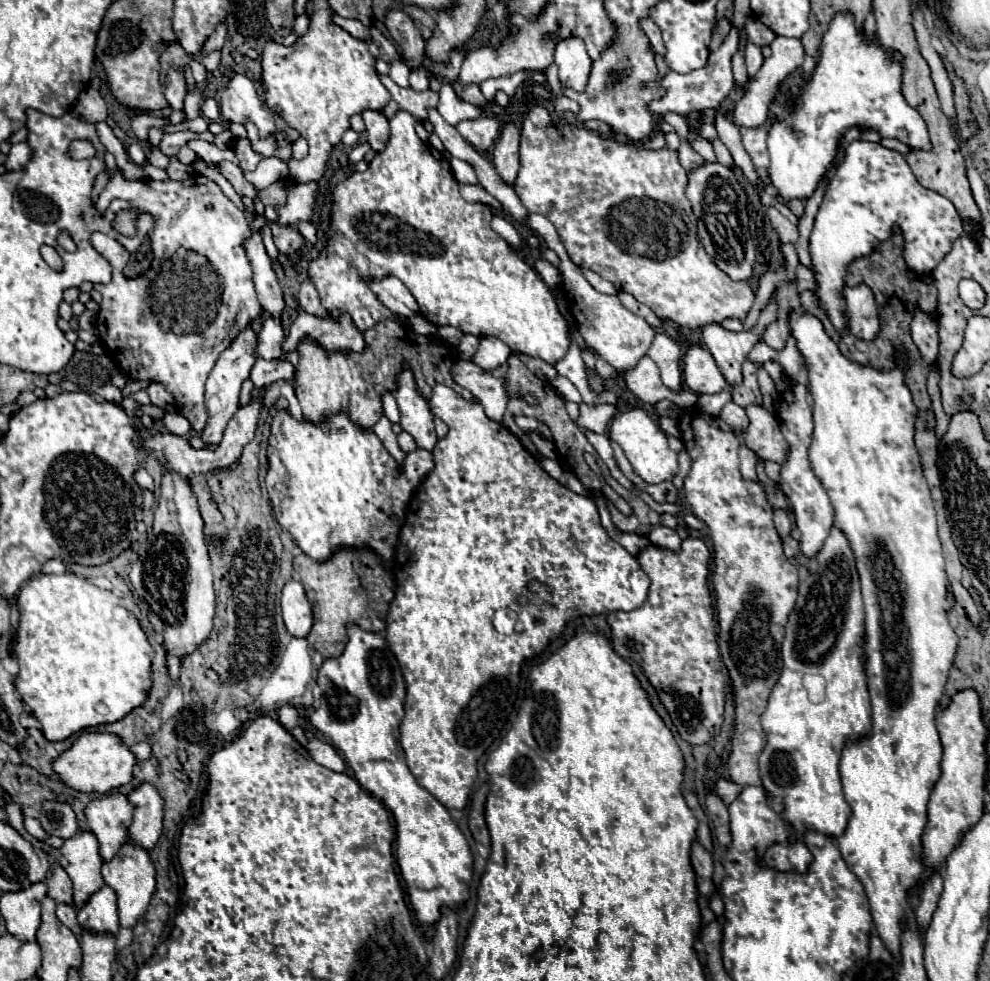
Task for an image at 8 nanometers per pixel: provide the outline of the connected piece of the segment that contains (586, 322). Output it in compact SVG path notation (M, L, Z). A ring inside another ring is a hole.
M529 215L527 217L527 223L529 227L539 233L547 247L553 249L559 257L561 257L561 273L563 273L563 295L567 297L567 301L575 301L575 297L579 297L579 291L583 291L583 305L587 305L587 311L583 309L571 309L571 313L575 313L575 321L579 325L579 333L583 335L585 343L587 343L587 349L583 351L583 361L587 369L595 369L595 355L597 353L599 357L603 357L607 363L611 363L615 369L619 371L627 371L631 367L637 365L637 361L647 355L649 347L651 347L651 341L655 337L655 331L653 327L639 315L631 313L629 309L625 309L617 295L603 295L599 291L595 291L587 279L581 275L579 267L575 263L571 263L571 259L567 257L567 251L563 249L563 245L559 245L559 239L555 237L555 227L551 225L551 221L547 221L543 215Z

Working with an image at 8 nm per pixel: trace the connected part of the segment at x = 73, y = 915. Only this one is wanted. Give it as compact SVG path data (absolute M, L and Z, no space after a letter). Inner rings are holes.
M59 903L59 905L57 905L57 917L59 917L59 921L61 921L63 925L67 925L75 935L81 933L81 929L79 929L79 925L77 925L77 911L75 911L71 905Z

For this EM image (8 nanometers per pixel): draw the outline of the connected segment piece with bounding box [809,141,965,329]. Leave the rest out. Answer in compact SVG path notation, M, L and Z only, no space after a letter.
M855 141L847 147L847 155L827 187L809 245L821 307L837 329L847 325L841 297L847 265L887 241L893 235L893 227L901 229L907 269L917 275L931 275L951 251L953 241L965 233L955 205L947 197L919 185L901 153L885 149L881 143Z

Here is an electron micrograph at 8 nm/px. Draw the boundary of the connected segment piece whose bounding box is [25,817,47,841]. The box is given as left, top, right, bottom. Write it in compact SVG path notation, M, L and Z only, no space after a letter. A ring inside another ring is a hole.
M25 817L25 829L27 829L33 837L37 837L39 841L43 841L43 839L47 837L47 833L43 833L43 827L39 825L39 821L33 819L33 817Z

